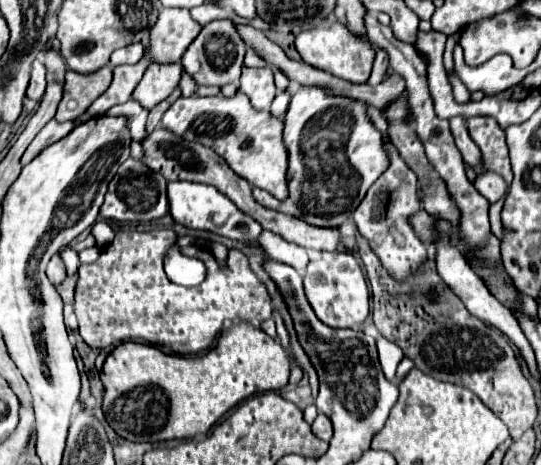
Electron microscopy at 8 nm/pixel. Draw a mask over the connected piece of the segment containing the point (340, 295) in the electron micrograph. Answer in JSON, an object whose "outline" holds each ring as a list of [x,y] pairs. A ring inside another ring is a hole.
{"outline":[[[321,252],[321,256],[317,260],[311,260],[309,266],[307,266],[307,274],[305,274],[305,294],[307,294],[307,300],[313,308],[313,312],[317,314],[317,318],[321,322],[325,322],[325,326],[329,326],[329,328],[357,328],[369,316],[367,280],[363,276],[361,266],[353,258],[353,254],[347,254],[347,252]]]}

